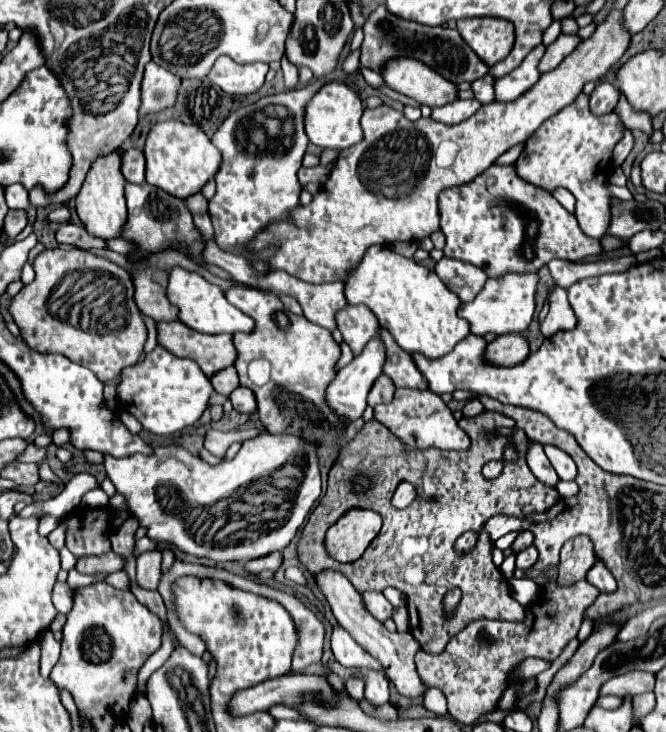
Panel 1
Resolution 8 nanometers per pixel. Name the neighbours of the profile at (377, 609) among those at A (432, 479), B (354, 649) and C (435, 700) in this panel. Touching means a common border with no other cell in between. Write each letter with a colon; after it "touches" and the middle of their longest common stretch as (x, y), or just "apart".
A: touches (371, 590)
B: apart
C: apart

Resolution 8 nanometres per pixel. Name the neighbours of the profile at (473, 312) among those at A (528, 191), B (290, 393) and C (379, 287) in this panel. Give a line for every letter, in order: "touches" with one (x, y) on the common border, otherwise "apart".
A: touches (514, 272)
B: apart
C: touches (463, 318)

